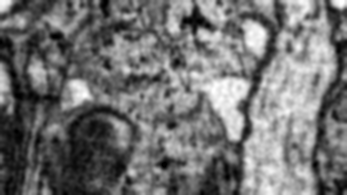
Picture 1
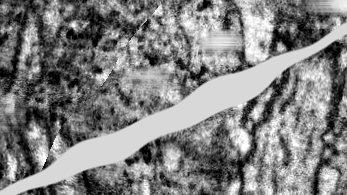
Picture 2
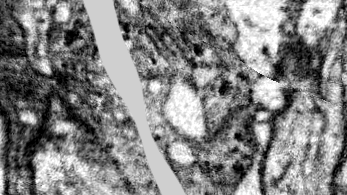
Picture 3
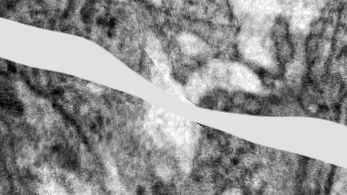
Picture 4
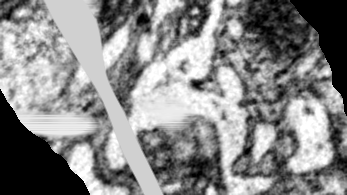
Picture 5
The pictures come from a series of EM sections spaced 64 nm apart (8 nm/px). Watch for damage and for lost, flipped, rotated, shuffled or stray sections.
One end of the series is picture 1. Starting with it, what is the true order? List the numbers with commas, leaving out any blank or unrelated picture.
1, 2, 3, 4, 5

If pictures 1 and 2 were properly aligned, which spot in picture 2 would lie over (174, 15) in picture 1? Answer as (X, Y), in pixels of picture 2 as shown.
(179, 4)

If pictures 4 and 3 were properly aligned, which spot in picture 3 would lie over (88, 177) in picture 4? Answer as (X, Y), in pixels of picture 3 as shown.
(93, 164)

